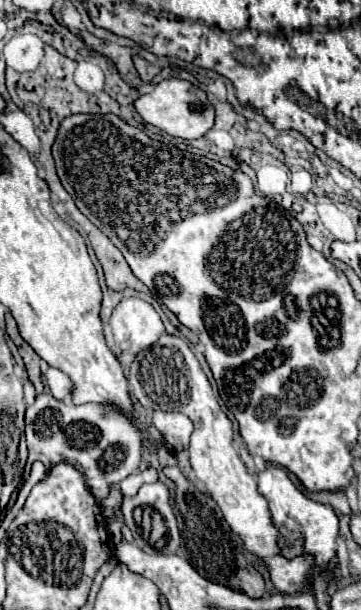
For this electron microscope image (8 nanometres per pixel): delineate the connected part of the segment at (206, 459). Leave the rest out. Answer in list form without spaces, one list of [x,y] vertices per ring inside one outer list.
[[[167,333],[161,335],[157,343],[143,349],[131,363],[129,385],[131,393],[139,399],[139,403],[145,409],[163,409],[163,403],[171,403],[171,409],[189,415],[189,419],[195,425],[189,453],[191,453],[191,467],[197,479],[203,481],[205,487],[211,491],[223,517],[227,519],[229,527],[243,539],[247,551],[267,561],[275,589],[279,593],[301,591],[307,585],[307,575],[309,567],[313,565],[313,559],[295,557],[289,561],[279,555],[277,549],[279,531],[271,523],[267,501],[257,493],[257,479],[245,471],[245,465],[233,447],[233,421],[219,407],[213,387],[201,363],[189,349],[189,345],[181,337]]]

